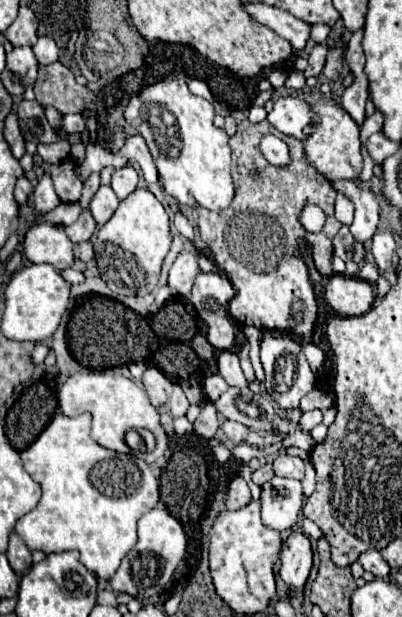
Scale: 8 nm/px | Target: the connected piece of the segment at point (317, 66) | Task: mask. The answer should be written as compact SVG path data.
M318 43L310 57L308 57L308 69L304 71L306 77L312 77L312 75L320 75L322 73L322 67L324 67L324 61L326 61L326 55L328 55L328 45L326 43Z

